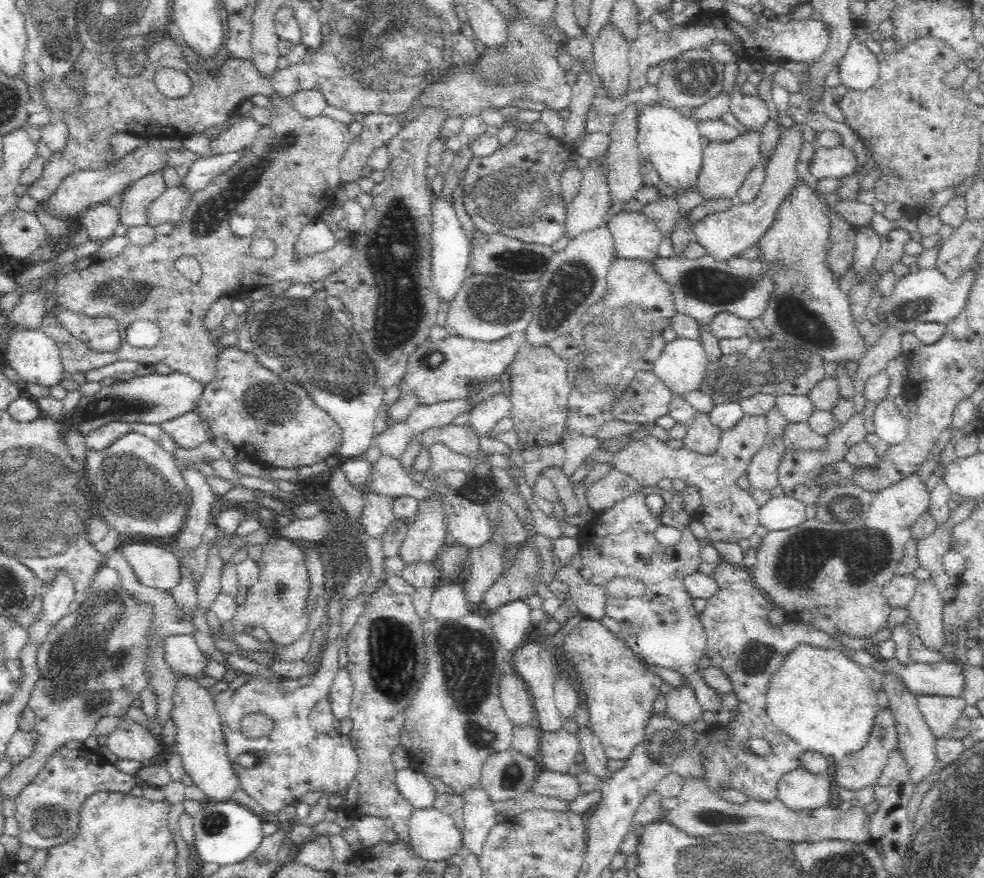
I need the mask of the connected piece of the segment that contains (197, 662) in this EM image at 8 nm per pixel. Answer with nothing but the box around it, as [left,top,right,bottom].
[164,635,210,678]

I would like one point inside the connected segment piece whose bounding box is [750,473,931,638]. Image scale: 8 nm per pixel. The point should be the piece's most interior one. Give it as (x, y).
(831, 576)

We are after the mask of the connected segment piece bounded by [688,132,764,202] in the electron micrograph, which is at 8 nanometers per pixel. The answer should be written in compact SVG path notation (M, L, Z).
M744 132L742 137L730 143L711 142L706 148L702 148L701 167L697 179L690 185L690 192L698 192L703 202L709 200L736 199L738 189L742 186L750 170L759 162L763 162L760 151L760 134Z

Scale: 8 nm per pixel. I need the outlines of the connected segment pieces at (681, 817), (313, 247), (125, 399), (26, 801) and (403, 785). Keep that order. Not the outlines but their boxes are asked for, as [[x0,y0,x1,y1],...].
[[661,775,872,844],[296,219,338,253],[70,371,205,434],[14,745,138,849],[396,767,439,810]]

